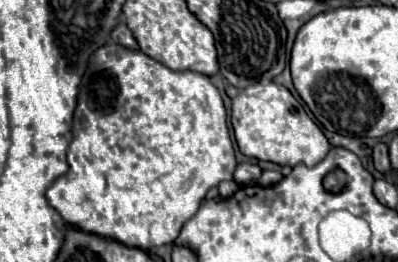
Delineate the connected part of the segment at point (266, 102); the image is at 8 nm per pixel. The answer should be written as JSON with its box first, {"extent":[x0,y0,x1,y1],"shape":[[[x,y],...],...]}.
{"extent":[231,84,331,166],"shape":[[[257,84],[239,90],[231,106],[231,126],[239,150],[245,156],[269,160],[281,166],[315,166],[319,164],[331,144],[321,132],[321,128],[309,118],[305,108],[293,98],[293,94],[281,84]]]}

